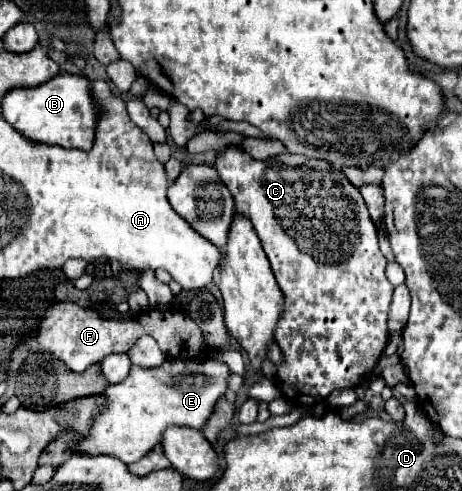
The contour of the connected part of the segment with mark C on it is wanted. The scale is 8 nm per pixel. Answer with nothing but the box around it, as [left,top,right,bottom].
[215,146,393,404]

